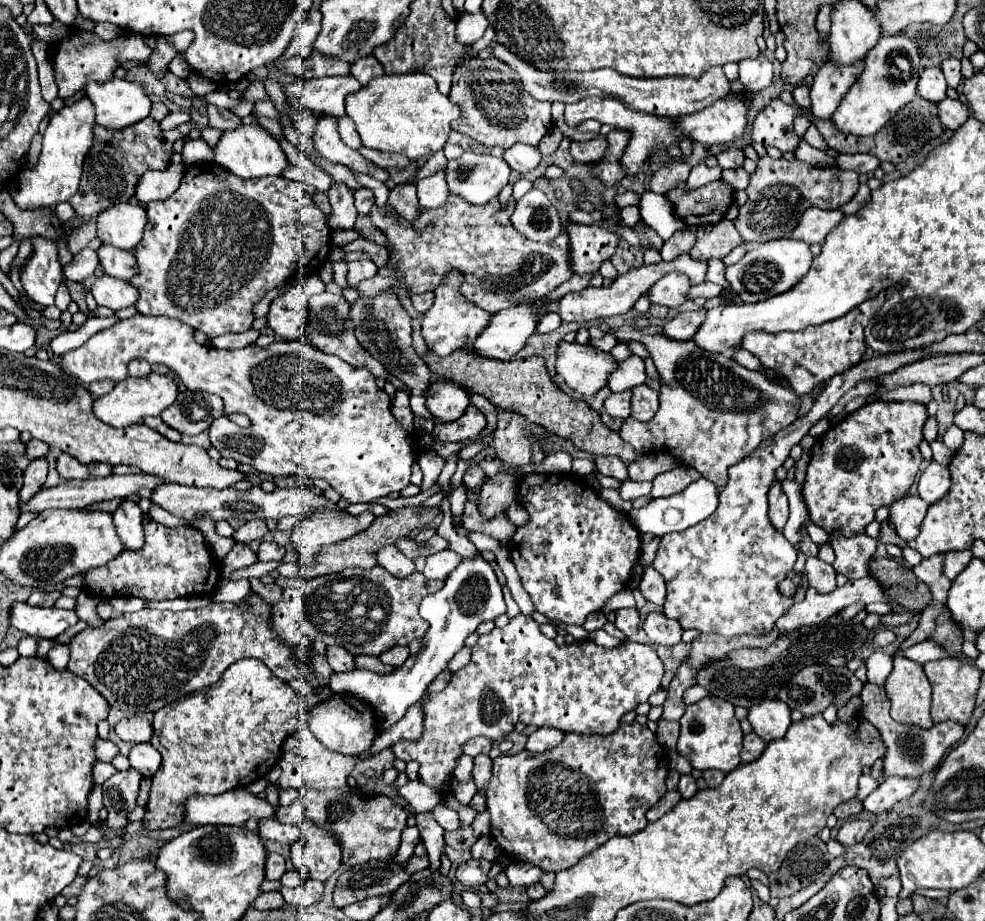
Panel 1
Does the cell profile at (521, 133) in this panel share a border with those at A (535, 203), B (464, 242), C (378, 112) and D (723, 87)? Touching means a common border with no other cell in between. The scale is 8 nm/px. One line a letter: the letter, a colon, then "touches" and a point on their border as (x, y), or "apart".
A: apart
B: apart
C: touches (457, 106)
D: touches (521, 80)

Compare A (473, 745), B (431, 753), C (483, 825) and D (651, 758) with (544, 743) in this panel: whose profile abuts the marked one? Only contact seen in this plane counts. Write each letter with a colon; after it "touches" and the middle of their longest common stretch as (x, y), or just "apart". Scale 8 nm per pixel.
A: apart
B: touches (553, 728)
C: apart
D: touches (546, 750)

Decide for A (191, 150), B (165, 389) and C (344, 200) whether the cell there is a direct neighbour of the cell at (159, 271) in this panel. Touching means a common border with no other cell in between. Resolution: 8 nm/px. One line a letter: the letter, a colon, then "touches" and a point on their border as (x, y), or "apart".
A: touches (201, 161)
B: apart
C: touches (328, 224)

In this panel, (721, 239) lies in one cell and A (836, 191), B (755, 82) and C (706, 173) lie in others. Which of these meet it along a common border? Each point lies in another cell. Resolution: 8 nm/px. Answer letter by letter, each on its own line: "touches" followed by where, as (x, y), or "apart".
A: touches (737, 231)
B: apart
C: apart

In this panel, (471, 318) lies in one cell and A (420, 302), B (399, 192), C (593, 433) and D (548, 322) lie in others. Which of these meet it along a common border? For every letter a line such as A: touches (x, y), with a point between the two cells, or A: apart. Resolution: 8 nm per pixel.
A: touches (432, 303)
B: apart
C: touches (448, 354)
D: apart

